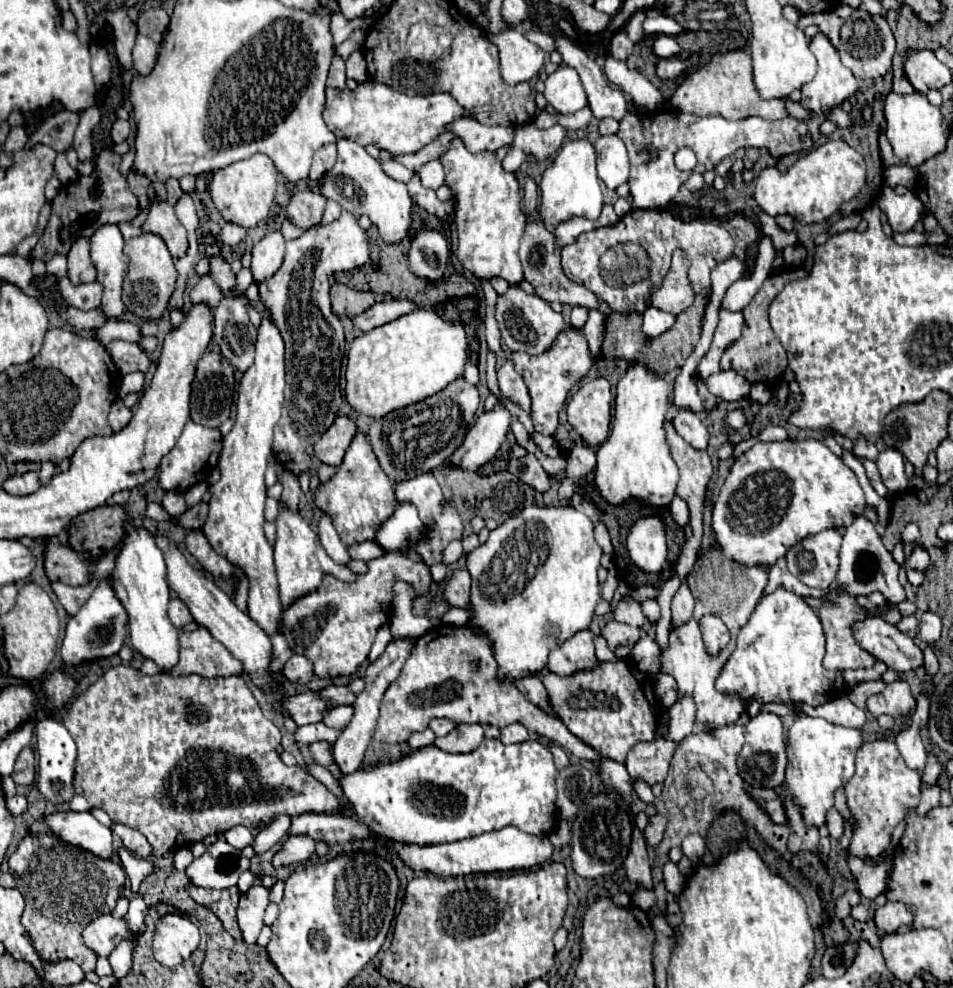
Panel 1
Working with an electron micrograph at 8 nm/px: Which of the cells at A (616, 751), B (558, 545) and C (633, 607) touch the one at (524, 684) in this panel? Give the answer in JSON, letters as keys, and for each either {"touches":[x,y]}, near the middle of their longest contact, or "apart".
{"A":{"touches":[547,694]},"B":{"touches":[525,675]},"C":"apart"}

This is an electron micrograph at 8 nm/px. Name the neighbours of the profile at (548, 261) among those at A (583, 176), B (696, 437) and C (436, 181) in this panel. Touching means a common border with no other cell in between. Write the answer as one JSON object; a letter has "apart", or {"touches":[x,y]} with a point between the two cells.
{"A":{"touches":[544,223]},"B":"apart","C":"apart"}

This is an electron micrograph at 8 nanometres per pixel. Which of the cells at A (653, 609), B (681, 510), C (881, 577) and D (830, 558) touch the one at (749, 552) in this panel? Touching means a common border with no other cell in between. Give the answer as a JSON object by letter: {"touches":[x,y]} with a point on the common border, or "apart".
{"A":"apart","B":"apart","C":{"touches":[853,519]},"D":{"touches":[809,535]}}

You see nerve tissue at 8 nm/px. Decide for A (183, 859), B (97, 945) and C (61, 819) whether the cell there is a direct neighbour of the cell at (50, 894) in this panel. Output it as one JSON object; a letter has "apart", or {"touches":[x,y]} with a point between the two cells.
{"A":"apart","B":{"touches":[86,927]},"C":{"touches":[80,847]}}

